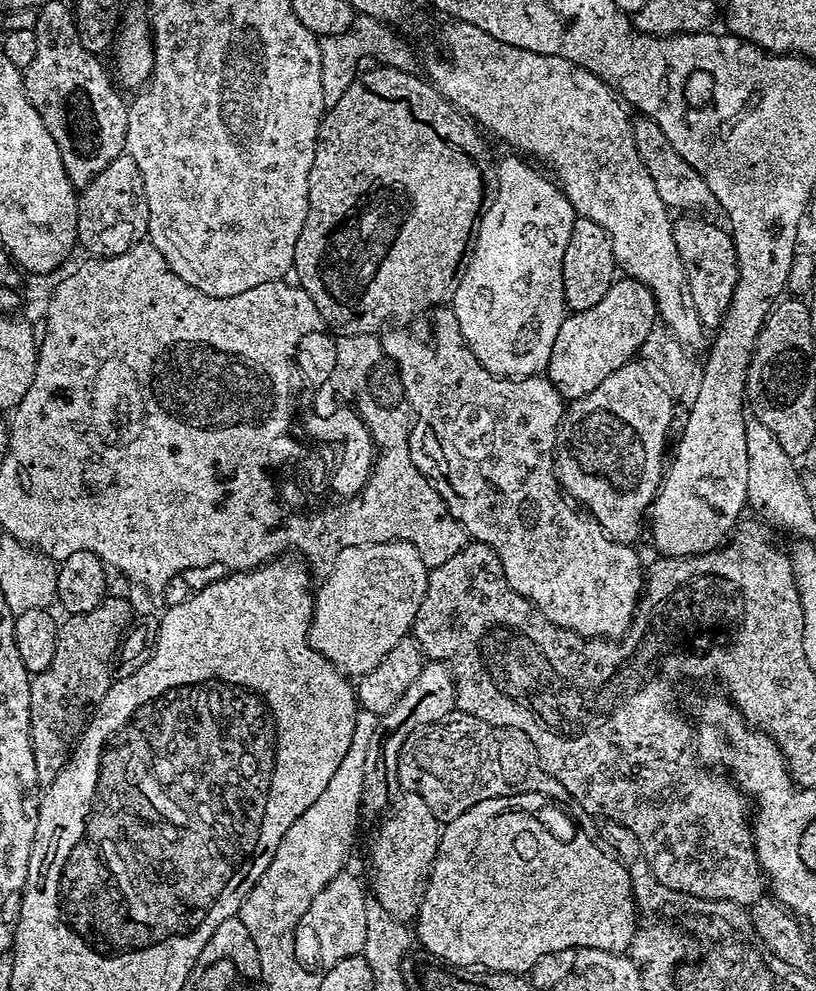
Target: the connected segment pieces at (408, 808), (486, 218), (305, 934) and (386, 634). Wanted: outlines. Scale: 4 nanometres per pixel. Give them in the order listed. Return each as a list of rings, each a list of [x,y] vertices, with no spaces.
[[[404,792],[403,794],[400,794],[400,797],[398,796],[399,795],[395,797],[394,803],[391,805],[391,807],[387,809],[386,815],[383,817],[385,820],[377,826],[376,833],[374,833],[372,836],[372,845],[370,845],[368,848],[368,856],[370,859],[372,859],[372,888],[370,884],[370,892],[371,895],[378,898],[378,906],[383,908],[390,918],[403,922],[412,922],[415,921],[418,910],[420,909],[420,903],[422,902],[424,891],[428,885],[428,875],[432,869],[434,858],[438,854],[438,842],[440,841],[442,822],[438,818],[434,818],[434,812],[430,810],[430,806],[426,806],[426,802],[418,794],[414,794],[413,792]]]
[[[508,155],[512,156],[496,164],[496,196],[488,203],[478,221],[470,255],[463,265],[450,303],[456,315],[455,327],[474,358],[478,358],[478,362],[482,362],[482,366],[496,376],[515,378],[534,376],[548,367],[550,350],[554,350],[554,338],[558,338],[558,330],[566,315],[562,258],[566,254],[566,242],[570,242],[570,230],[578,217],[572,203],[547,175],[544,177],[539,172],[539,167],[531,168],[527,164],[529,161],[519,155]]]
[[[348,870],[341,871],[324,889],[317,894],[314,902],[306,910],[302,921],[302,935],[299,937],[298,944],[301,949],[304,948],[310,955],[316,956],[321,969],[334,966],[342,962],[342,958],[361,955],[361,948],[366,942],[366,888],[360,885],[360,880],[356,876],[351,876]]]
[[[391,540],[385,544],[350,546],[346,550],[342,550],[336,561],[333,562],[328,575],[319,581],[320,589],[317,587],[314,592],[312,625],[308,628],[308,641],[312,644],[314,651],[322,654],[335,668],[349,678],[359,678],[365,676],[370,670],[374,670],[374,666],[378,666],[378,662],[382,662],[382,658],[386,658],[386,654],[390,654],[390,650],[394,650],[396,643],[409,635],[412,624],[416,621],[418,610],[422,606],[422,598],[426,594],[429,571],[430,569],[422,562],[422,558],[418,558],[418,550],[414,550],[414,546],[410,546],[401,540]]]

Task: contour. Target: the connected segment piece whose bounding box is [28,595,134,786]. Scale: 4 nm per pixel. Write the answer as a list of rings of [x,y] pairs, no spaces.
[[[109,595],[94,610],[86,610],[86,614],[69,615],[68,621],[59,625],[54,646],[54,662],[46,670],[35,673],[31,677],[30,686],[30,726],[28,736],[32,740],[34,750],[34,770],[38,770],[38,782],[47,786],[58,778],[58,774],[68,764],[76,741],[84,733],[84,727],[92,719],[92,713],[102,702],[102,698],[110,690],[114,682],[112,662],[116,658],[116,649],[120,647],[124,633],[133,623],[132,604],[120,596]]]

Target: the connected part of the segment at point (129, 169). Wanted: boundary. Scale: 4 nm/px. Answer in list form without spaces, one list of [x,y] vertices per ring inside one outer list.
[[[127,154],[114,158],[102,174],[98,174],[85,188],[79,189],[76,197],[76,239],[79,247],[88,251],[87,255],[92,258],[105,256],[117,256],[126,254],[135,244],[141,243],[148,234],[148,207],[144,197],[142,178],[138,174],[138,166],[134,166],[134,158]]]

